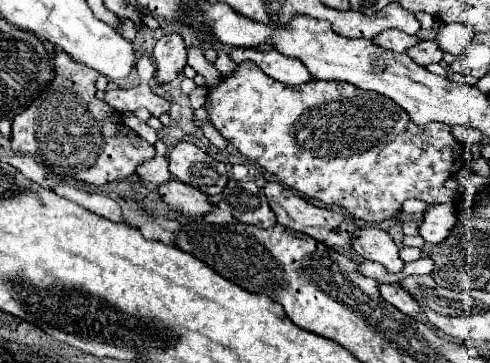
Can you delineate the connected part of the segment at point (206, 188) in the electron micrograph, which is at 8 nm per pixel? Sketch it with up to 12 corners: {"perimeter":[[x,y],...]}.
{"perimeter":[[193,142],[169,154],[173,178],[203,194],[227,186],[225,164]]}

